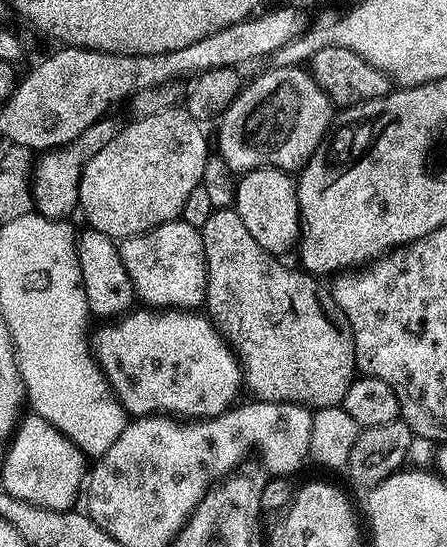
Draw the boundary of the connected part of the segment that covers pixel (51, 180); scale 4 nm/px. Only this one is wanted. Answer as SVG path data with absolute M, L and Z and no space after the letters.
M102 117L91 124L82 135L75 136L69 143L64 144L63 151L65 151L66 159L61 155L55 155L59 153L49 149L40 152L32 164L29 177L32 210L48 219L68 220L69 214L72 211L76 212L79 207L79 181L83 177L83 169L87 161L91 161L91 157L99 153L99 149L103 149L107 141L114 139L118 130L118 124L113 124L109 117Z

